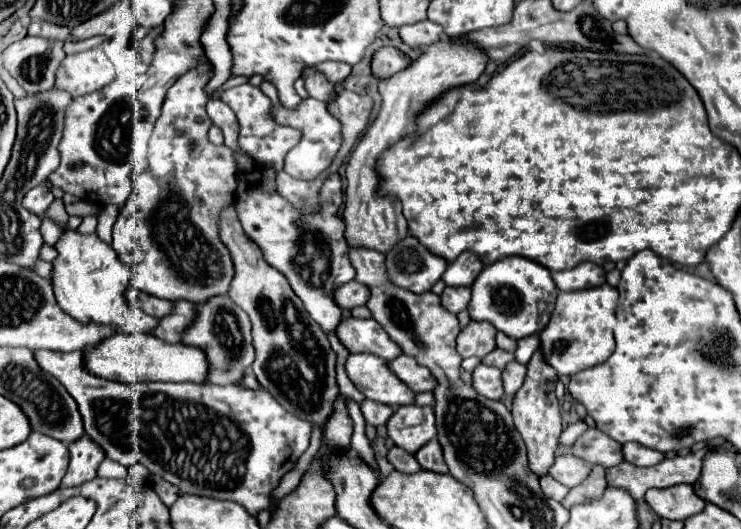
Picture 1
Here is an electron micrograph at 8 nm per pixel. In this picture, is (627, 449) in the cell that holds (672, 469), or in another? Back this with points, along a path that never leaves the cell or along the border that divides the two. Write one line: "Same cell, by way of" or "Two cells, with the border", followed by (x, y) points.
Two cells, with the border (623, 461), (630, 462), (630, 464), (634, 464), (634, 466), (648, 467), (654, 466), (654, 464), (659, 464), (665, 458)

